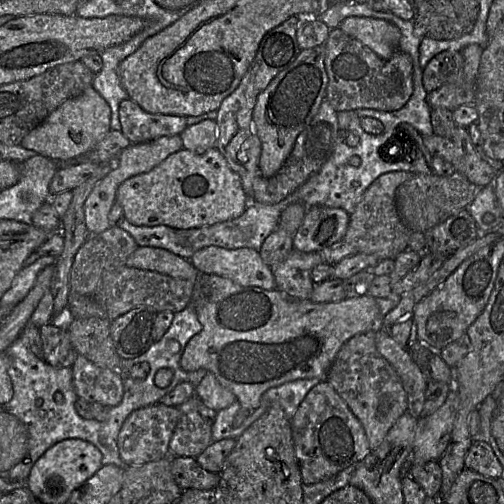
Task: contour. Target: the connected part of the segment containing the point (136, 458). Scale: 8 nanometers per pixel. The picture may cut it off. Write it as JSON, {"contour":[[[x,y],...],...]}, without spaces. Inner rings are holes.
{"contour":[[[156,403],[133,411],[118,435],[118,449],[125,467],[140,466],[170,456],[170,441],[179,418],[177,407]]]}

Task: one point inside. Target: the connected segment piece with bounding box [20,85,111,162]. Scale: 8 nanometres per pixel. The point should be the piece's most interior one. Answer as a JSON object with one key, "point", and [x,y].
{"point":[73,129]}

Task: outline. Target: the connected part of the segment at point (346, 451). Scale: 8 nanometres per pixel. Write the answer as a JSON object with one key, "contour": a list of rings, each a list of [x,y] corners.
{"contour":[[[326,380],[314,386],[300,403],[291,419],[291,429],[295,457],[299,465],[302,485],[311,485],[329,480],[349,466],[357,465],[363,461],[371,451],[360,421]]]}

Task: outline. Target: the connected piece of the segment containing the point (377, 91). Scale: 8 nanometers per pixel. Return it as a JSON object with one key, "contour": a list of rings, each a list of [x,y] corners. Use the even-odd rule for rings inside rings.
{"contour":[[[340,28],[330,30],[324,46],[328,74],[326,99],[337,112],[357,109],[392,112],[401,109],[410,99],[414,89],[413,64],[406,53],[398,50],[390,59],[382,59]]]}

